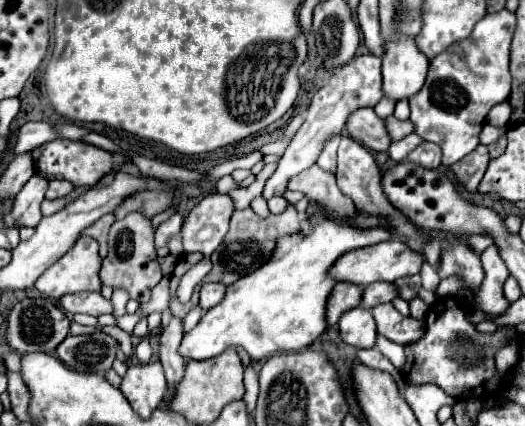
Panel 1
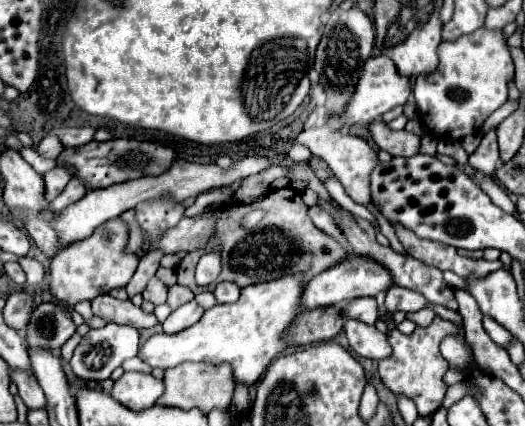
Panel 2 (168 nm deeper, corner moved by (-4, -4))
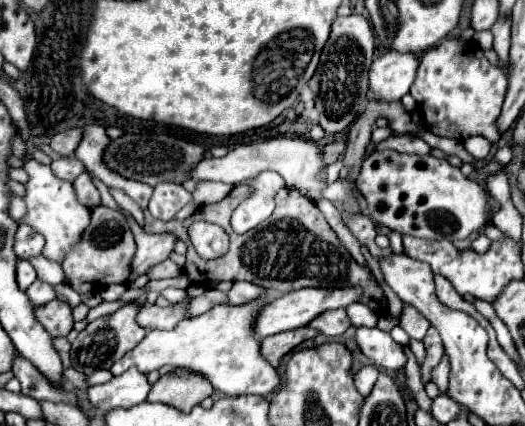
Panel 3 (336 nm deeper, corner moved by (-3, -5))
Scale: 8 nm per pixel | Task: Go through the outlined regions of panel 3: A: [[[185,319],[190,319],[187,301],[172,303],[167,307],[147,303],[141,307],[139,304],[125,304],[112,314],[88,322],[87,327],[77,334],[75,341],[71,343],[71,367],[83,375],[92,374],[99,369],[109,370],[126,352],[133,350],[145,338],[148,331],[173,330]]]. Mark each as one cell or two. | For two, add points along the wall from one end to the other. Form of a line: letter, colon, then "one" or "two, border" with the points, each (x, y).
A: two, border (140, 307), (136, 313), (135, 320), (147, 331)

